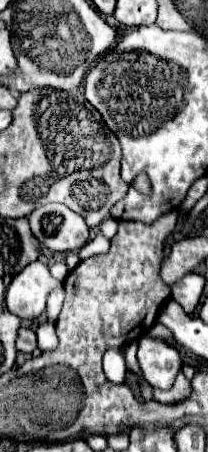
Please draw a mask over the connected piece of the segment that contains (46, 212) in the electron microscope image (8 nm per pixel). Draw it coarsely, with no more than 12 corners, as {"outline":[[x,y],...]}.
{"outline":[[61,203],[29,215],[51,251],[79,251],[89,241],[83,217]]}

